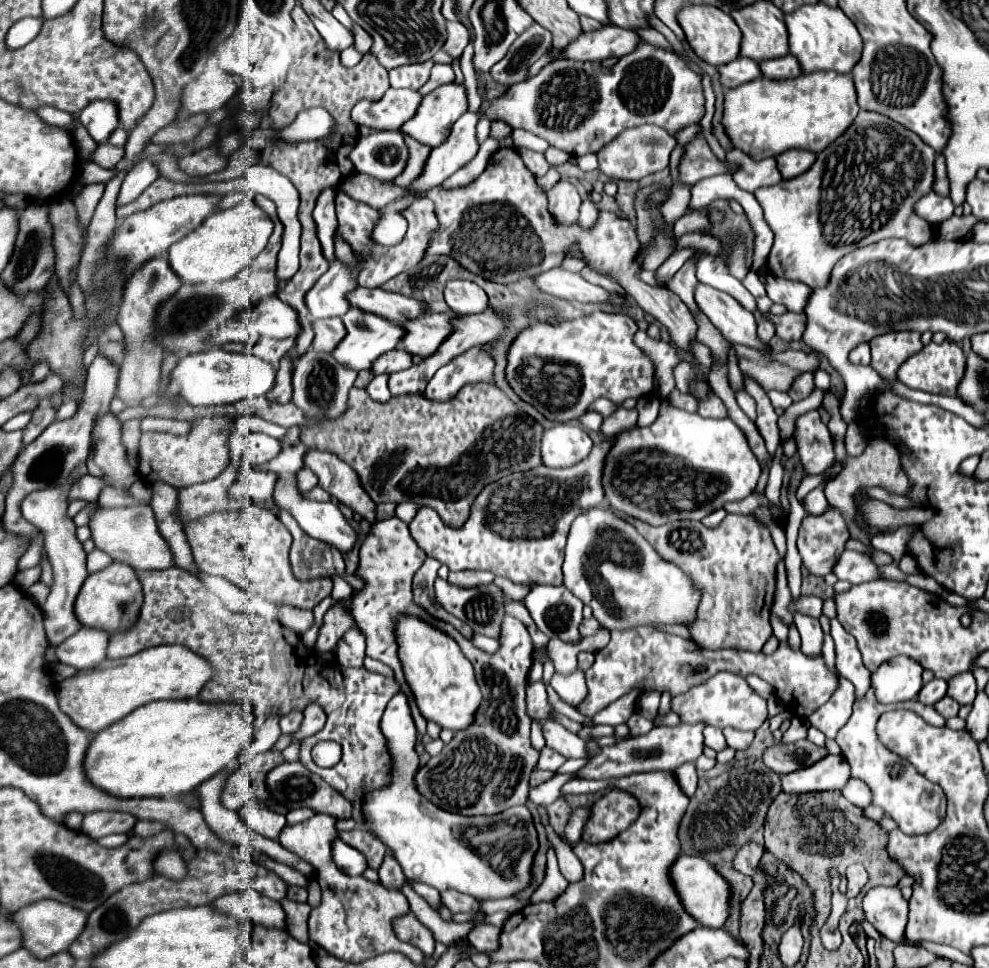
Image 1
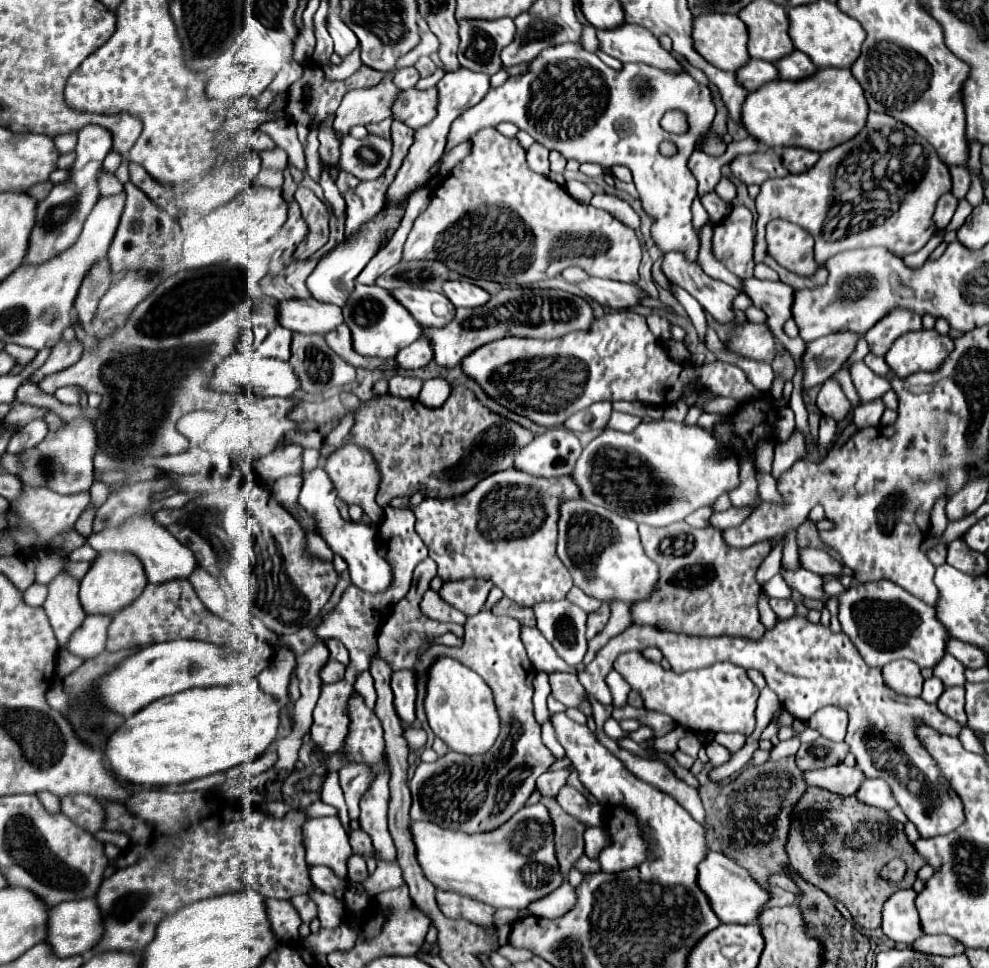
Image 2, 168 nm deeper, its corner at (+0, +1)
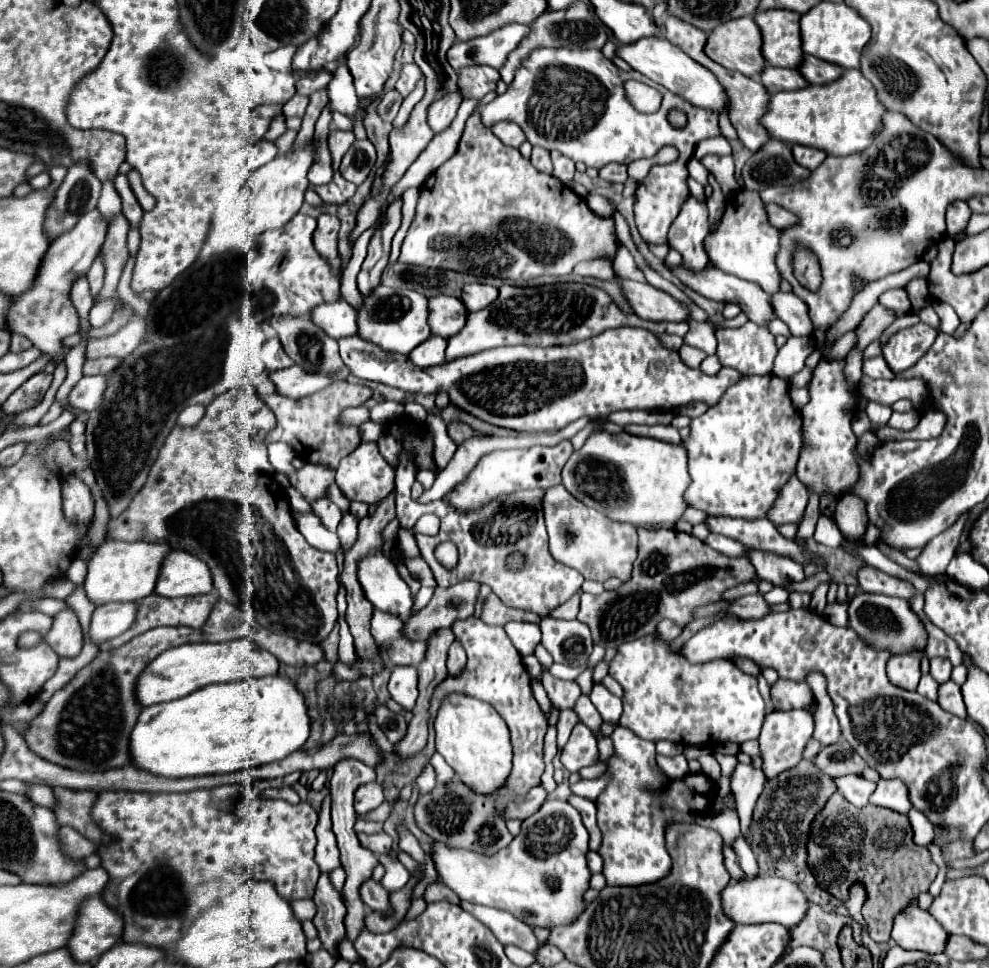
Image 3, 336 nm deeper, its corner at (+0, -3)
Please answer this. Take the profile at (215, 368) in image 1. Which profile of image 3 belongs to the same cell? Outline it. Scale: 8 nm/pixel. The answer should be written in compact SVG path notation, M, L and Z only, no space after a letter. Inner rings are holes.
M292 365L286 369L278 369L270 373L270 381L278 395L286 395L288 399L302 399L312 391L320 391L322 387L334 383L336 379L326 375L310 375L302 367Z

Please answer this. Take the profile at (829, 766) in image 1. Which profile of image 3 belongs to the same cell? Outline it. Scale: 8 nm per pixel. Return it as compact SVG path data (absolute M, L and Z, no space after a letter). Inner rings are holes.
M844 775L844 777L836 777L834 779L836 787L838 787L838 793L844 795L846 801L850 801L854 807L864 807L868 805L868 797L870 793L874 791L874 785L872 781L866 781L864 777L860 775Z

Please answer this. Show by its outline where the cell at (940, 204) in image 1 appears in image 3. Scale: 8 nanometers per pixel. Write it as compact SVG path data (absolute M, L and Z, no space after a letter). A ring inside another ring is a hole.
M958 201L958 203L950 203L950 207L946 209L946 225L948 225L948 235L954 235L962 229L966 229L966 223L970 219L972 211L966 205L966 201Z

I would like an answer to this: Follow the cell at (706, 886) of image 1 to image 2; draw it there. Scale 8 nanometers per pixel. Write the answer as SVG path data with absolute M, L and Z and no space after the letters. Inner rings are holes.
M710 851L700 863L698 885L702 885L702 891L706 891L710 905L722 923L754 923L762 913L762 907L772 899L772 893L760 883L754 883L752 875L744 867L740 867L734 859L714 851Z

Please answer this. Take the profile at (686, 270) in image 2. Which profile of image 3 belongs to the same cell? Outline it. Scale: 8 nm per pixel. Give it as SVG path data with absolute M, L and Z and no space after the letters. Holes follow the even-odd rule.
M690 197L676 221L670 227L668 243L672 249L676 249L682 255L682 263L690 267L690 271L700 271L704 265L708 265L706 251L702 247L702 239L708 235L708 211L706 203L696 201L696 197Z

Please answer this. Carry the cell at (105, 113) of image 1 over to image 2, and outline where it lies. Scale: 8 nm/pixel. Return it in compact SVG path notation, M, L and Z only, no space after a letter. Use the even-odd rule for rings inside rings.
M84 127L78 133L76 143L76 161L68 169L68 179L62 183L56 183L48 197L38 203L38 215L36 215L36 227L30 237L30 251L26 255L24 263L44 263L46 259L62 253L74 239L78 239L82 231L82 223L86 221L88 213L98 201L98 175L102 169L102 161L112 149L112 139L108 131L102 131L102 127Z

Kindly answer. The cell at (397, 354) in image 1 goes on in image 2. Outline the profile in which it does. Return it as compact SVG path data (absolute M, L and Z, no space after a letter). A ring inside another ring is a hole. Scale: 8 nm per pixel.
M420 337L418 341L414 341L412 345L404 347L400 353L398 353L398 365L402 369L420 369L420 367L426 367L434 357L434 351L432 351L432 345L426 337Z

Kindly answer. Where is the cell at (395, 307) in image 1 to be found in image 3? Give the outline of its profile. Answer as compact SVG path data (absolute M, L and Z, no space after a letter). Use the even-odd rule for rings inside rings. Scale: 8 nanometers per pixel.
M438 295L430 297L430 333L444 339L456 335L466 323L466 307L458 297Z

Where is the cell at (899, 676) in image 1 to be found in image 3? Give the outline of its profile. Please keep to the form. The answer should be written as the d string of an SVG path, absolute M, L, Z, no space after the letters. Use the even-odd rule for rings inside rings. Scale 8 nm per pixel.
M894 655L886 663L888 679L908 691L916 691L920 681L920 659L918 655Z

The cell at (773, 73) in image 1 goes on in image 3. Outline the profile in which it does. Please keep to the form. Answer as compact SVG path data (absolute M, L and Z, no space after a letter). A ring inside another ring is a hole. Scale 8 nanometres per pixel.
M804 55L798 71L810 85L824 85L824 83L838 79L838 75L842 73L842 67L826 63L826 61L810 57L810 55Z

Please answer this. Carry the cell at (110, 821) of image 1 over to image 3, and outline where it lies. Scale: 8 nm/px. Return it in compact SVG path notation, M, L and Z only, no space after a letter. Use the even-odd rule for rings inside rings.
M30 785L28 799L32 799L34 803L38 803L38 805L54 811L54 791L52 791L52 787L46 787L46 785Z

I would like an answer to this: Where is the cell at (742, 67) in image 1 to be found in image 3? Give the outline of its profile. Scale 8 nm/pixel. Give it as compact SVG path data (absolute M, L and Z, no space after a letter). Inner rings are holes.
M770 65L760 73L760 83L766 87L770 95L778 91L794 91L808 85L796 69L782 69L782 67L770 67Z

